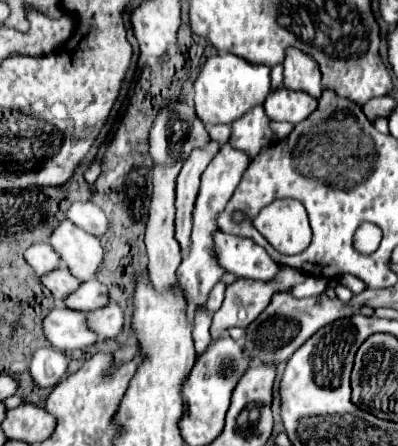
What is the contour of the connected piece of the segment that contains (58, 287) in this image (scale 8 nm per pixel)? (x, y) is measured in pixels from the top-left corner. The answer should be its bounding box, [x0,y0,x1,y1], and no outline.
[40,266,80,302]

